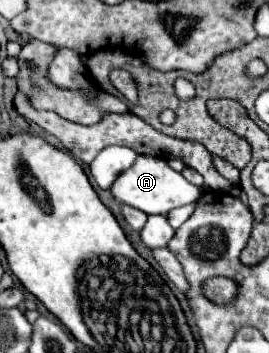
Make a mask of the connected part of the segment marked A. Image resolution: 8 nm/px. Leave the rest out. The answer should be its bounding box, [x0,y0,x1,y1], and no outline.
[111,156,203,216]

